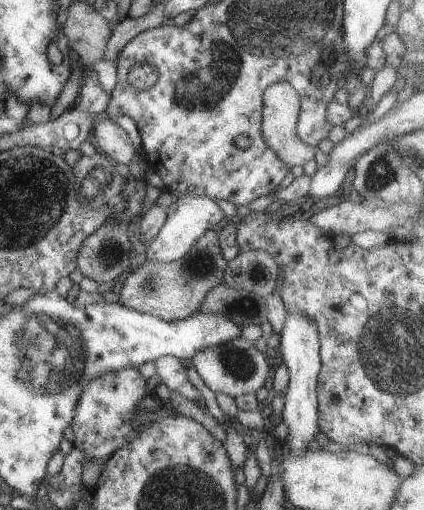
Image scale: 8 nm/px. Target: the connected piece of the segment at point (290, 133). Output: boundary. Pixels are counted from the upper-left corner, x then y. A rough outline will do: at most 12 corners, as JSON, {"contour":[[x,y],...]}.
{"contour":[[287,82],[262,93],[260,132],[288,167],[313,159],[296,135],[300,97]]}

